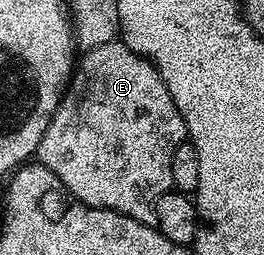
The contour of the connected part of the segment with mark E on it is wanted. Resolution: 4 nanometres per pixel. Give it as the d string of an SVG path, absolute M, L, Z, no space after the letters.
M121 42L96 46L81 53L77 61L74 74L66 86L66 93L62 95L62 101L58 104L56 114L52 114L52 122L48 122L48 130L44 130L44 138L40 138L40 146L36 153L37 163L43 164L80 202L84 202L90 208L107 208L113 212L124 214L128 218L136 218L141 224L156 225L156 202L165 192L174 188L172 182L172 154L176 154L178 147L187 139L186 123L176 110L176 102L172 102L172 94L168 94L168 86L164 86L164 78L160 78L158 68L146 59L145 56L128 50L128 46Z

